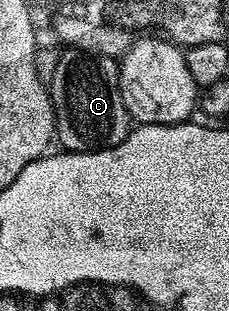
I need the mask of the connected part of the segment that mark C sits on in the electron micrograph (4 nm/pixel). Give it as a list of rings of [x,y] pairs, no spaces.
[[[64,50],[52,68],[52,84],[50,80],[52,108],[56,111],[55,139],[60,140],[59,147],[66,152],[97,152],[103,148],[118,146],[128,137],[130,117],[123,104],[120,89],[120,65],[113,57],[97,56],[91,52]]]

